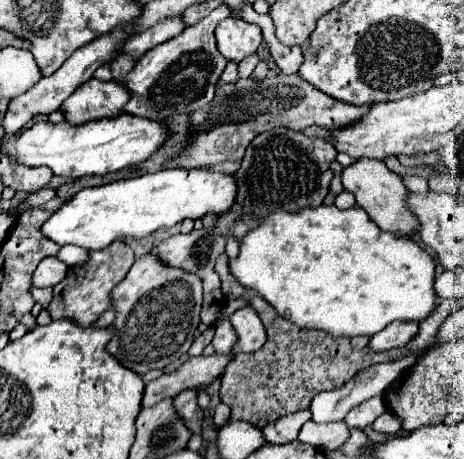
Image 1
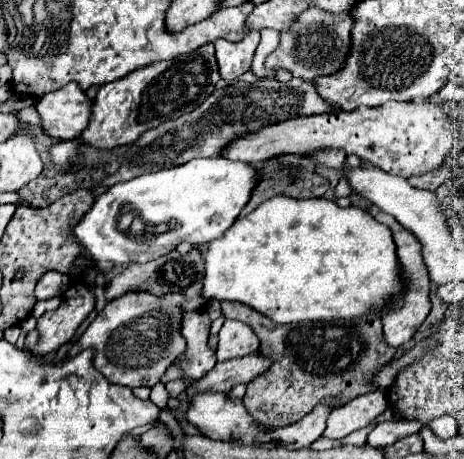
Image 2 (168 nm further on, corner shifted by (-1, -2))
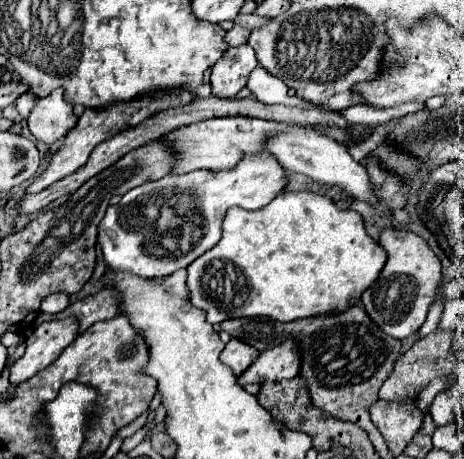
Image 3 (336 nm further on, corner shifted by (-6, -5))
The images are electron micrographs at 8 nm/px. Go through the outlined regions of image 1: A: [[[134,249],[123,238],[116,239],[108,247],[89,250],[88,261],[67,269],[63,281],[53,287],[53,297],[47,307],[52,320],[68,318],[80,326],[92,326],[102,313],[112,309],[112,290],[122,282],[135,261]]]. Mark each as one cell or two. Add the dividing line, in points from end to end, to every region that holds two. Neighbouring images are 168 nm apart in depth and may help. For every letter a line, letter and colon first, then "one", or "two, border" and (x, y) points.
A: one

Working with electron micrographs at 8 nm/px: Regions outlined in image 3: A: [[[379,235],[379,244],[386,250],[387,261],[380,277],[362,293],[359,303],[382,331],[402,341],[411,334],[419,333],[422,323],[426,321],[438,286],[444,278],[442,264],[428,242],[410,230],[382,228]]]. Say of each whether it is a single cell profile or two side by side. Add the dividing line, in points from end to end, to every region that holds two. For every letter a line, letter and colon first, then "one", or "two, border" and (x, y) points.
A: one

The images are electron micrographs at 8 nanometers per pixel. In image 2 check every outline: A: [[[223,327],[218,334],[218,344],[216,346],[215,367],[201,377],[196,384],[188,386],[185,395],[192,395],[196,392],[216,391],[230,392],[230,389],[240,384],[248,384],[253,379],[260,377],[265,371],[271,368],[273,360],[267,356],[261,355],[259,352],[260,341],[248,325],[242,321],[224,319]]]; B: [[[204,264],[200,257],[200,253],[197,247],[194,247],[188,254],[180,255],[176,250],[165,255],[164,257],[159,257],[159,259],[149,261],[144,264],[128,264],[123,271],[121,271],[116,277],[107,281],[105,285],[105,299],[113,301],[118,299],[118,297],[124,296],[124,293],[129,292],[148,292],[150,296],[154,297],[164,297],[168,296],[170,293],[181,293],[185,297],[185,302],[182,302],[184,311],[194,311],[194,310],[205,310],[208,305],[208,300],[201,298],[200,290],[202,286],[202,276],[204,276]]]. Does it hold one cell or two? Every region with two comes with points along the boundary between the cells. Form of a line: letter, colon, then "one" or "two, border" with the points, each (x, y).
A: two, border (257, 352), (237, 357), (218, 362)
B: one

